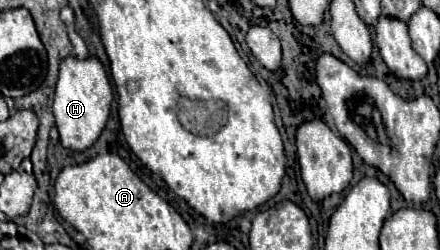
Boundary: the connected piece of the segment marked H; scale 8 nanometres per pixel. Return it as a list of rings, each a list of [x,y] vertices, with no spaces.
[[[67,56],[61,60],[55,98],[53,98],[53,114],[61,136],[61,144],[65,148],[77,152],[89,148],[105,128],[111,102],[113,102],[113,88],[109,84],[109,76],[103,64],[97,58],[87,56],[85,60],[79,60],[75,56]]]

